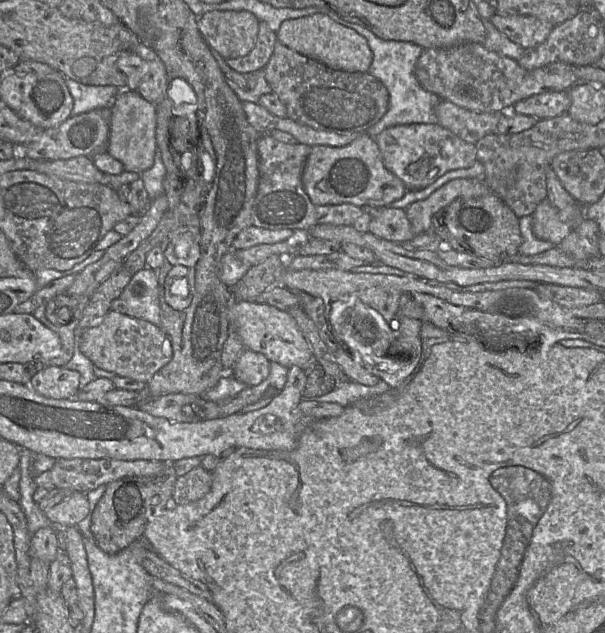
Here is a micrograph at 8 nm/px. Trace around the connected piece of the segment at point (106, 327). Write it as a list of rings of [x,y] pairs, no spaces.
[[[113,310],[98,323],[82,331],[78,346],[96,367],[145,383],[149,383],[173,355],[171,342],[160,326]]]

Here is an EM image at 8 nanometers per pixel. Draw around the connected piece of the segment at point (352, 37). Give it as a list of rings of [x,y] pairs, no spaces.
[[[322,13],[283,21],[277,32],[277,39],[288,48],[334,70],[367,72],[373,60],[372,51],[363,36]]]

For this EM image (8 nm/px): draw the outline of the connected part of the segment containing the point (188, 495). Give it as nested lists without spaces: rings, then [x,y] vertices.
[[[199,465],[175,482],[172,504],[184,505],[203,498],[211,489],[212,474]]]

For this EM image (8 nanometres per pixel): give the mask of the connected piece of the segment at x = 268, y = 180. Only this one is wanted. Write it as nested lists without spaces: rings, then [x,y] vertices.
[[[269,132],[262,133],[258,139],[257,142],[257,151],[258,151],[258,169],[259,169],[259,182],[258,182],[258,188],[257,193],[253,205],[253,211],[252,211],[252,225],[266,228],[270,230],[279,230],[279,229],[291,229],[296,231],[297,237],[302,236],[308,236],[307,231],[318,224],[332,224],[332,225],[353,225],[353,222],[363,213],[363,208],[350,204],[350,203],[342,203],[342,204],[331,204],[331,205],[315,205],[311,202],[310,198],[308,197],[307,193],[305,192],[302,184],[302,172],[305,165],[305,162],[310,154],[311,151],[310,146],[301,144],[301,143],[295,143],[295,144],[287,144],[284,142],[281,142],[279,140],[276,140],[273,138]]]

